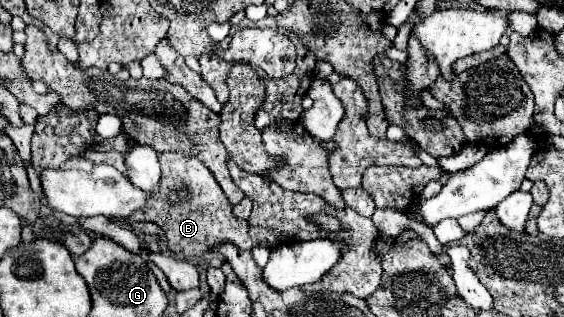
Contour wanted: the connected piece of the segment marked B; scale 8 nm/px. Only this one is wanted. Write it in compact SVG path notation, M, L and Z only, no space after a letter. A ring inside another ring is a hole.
M164 152L164 154L160 154L160 166L162 166L162 178L160 178L160 190L156 192L156 198L150 200L134 216L130 216L128 220L120 220L120 222L132 224L138 220L150 220L150 222L158 224L166 234L168 250L182 254L186 260L200 258L202 254L210 252L216 244L224 244L224 242L232 242L240 250L252 250L254 246L264 246L264 248L278 246L278 234L274 230L250 226L244 220L234 218L232 206L228 204L222 188L214 180L212 172L196 156ZM178 186L190 188L192 200L186 204L180 204L176 208L168 208L166 194L168 194L168 190L174 190Z

